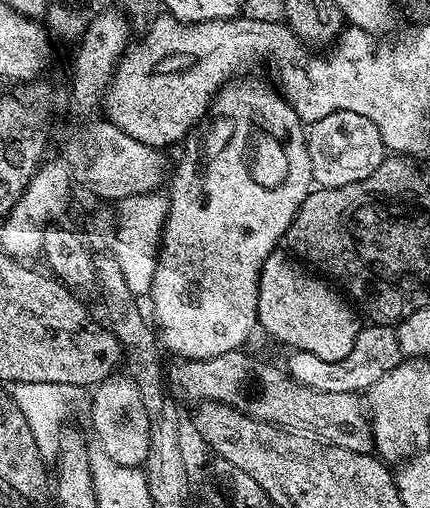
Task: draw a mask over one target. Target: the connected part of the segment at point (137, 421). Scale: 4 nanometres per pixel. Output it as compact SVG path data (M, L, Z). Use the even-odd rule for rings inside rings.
M115 375L93 386L92 393L94 398L90 401L90 425L94 428L94 437L98 440L99 447L102 448L101 456L107 457L117 465L141 466L149 451L149 423L140 390L136 387L134 379L127 375Z

